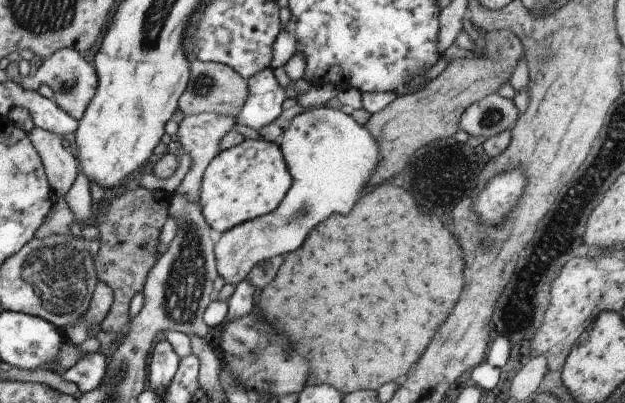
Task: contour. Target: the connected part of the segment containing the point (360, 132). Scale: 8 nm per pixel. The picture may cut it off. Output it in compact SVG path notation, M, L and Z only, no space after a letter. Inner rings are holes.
M325 106L292 117L276 143L291 176L290 188L272 212L216 236L215 269L225 283L236 285L255 264L296 250L308 232L330 214L348 214L379 161L378 143L366 127L357 124L350 115Z

